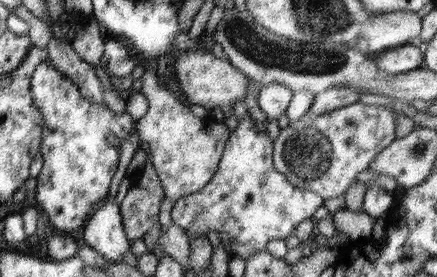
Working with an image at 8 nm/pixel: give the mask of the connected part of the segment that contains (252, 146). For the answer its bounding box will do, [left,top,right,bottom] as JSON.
[171,114,323,259]

